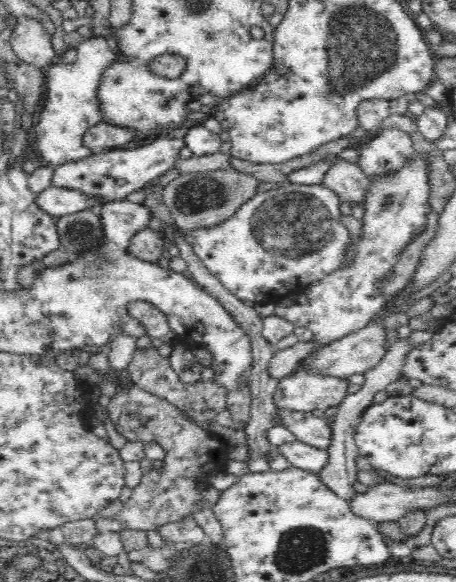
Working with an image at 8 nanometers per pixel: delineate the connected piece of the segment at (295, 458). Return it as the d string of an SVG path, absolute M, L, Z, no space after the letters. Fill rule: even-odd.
M293 442L284 443L278 446L278 452L284 456L292 467L307 470L309 473L319 474L327 462L329 462L328 452L316 446L309 446L307 443Z

